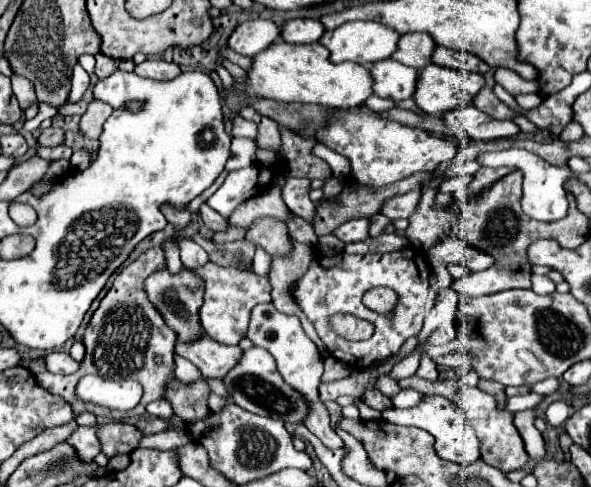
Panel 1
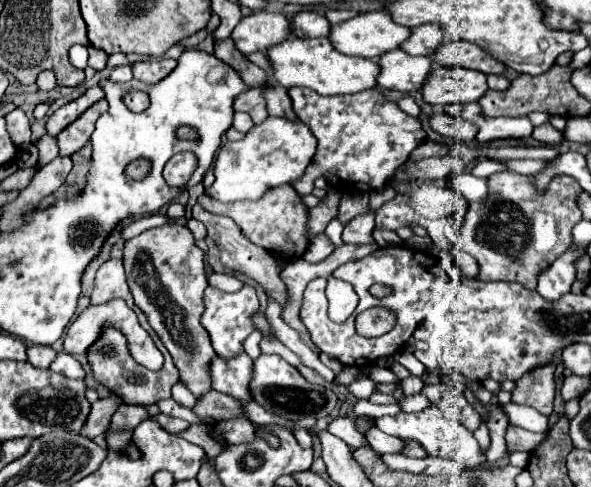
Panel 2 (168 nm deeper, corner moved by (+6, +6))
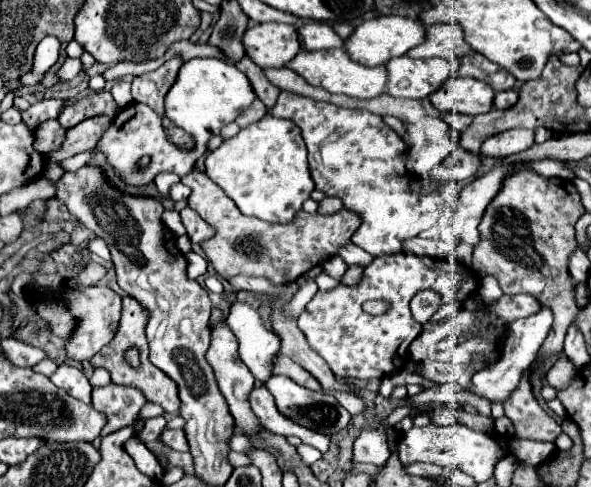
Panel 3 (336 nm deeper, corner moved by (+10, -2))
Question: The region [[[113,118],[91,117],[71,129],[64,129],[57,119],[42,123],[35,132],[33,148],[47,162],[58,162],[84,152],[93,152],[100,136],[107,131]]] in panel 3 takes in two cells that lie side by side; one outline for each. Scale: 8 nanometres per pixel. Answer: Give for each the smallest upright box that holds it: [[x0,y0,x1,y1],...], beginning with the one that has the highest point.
[[44,116,113,162],[33,119,66,157]]

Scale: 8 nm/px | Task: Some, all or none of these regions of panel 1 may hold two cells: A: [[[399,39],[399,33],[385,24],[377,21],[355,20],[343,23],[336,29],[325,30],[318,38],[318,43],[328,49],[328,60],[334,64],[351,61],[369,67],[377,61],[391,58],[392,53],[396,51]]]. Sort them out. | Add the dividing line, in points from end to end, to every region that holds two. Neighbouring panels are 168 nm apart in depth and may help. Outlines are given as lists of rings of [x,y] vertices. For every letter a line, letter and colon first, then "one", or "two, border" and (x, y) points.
A: one

